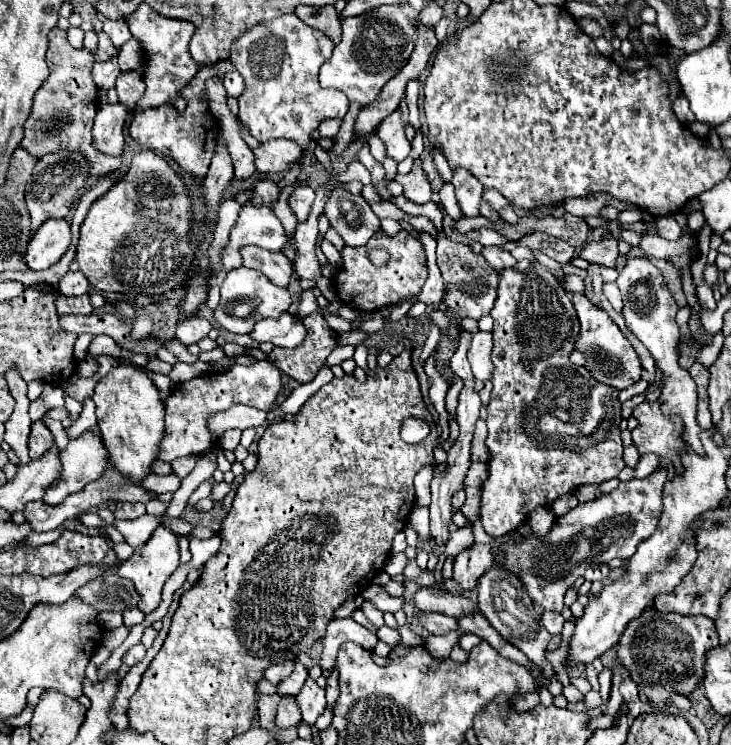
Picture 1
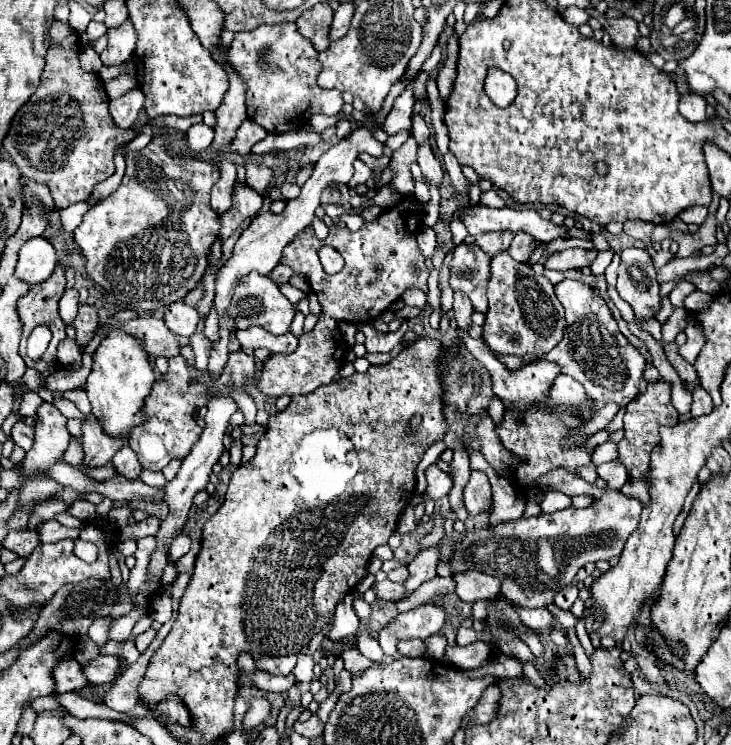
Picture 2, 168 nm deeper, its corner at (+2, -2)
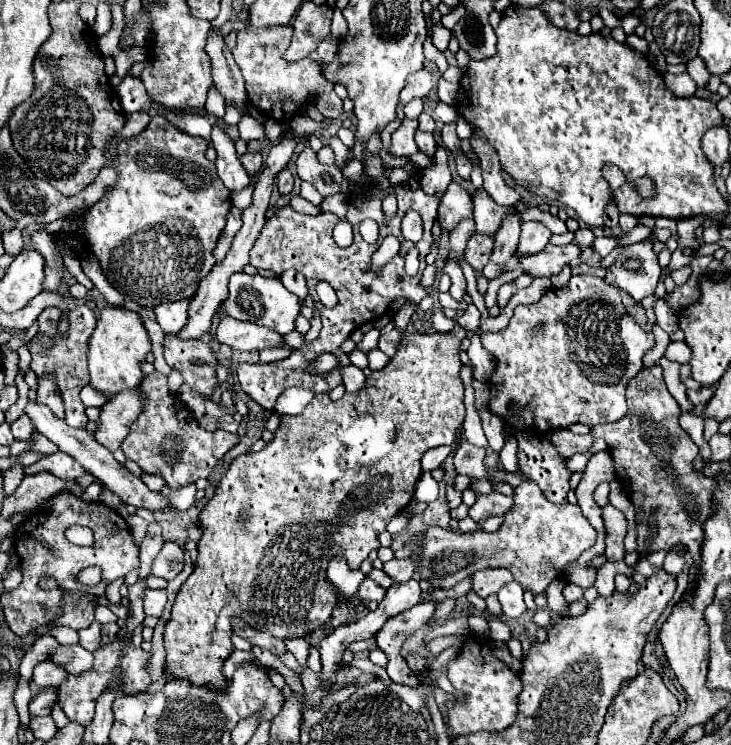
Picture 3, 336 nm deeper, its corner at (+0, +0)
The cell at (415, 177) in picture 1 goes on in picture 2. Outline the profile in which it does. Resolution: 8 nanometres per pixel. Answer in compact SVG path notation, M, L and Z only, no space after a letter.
M414 115L414 119L412 119L412 137L416 139L416 143L418 145L422 145L422 143L426 143L428 139L430 139L430 131L428 131L428 125L424 123L424 119L420 117L420 115Z

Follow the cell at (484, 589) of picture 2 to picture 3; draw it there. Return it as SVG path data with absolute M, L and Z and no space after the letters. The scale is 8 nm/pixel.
M482 569L474 573L472 589L480 597L488 597L490 593L498 593L500 587L504 587L508 581L512 581L512 573L508 569Z

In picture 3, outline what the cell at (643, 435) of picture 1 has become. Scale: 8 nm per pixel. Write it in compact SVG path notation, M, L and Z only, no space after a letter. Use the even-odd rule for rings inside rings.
M660 365L644 367L636 377L628 381L626 389L628 413L614 423L598 423L590 427L592 437L604 439L616 467L616 479L624 483L628 499L632 501L636 513L644 511L640 523L636 523L636 553L668 551L676 543L684 543L694 563L688 575L688 587L682 599L692 595L698 579L702 577L700 567L700 547L704 541L704 521L714 513L714 479L706 477L702 471L694 469L694 459L698 447L690 441L690 435L680 427L680 405L668 393ZM656 511L656 533L650 533L650 515Z

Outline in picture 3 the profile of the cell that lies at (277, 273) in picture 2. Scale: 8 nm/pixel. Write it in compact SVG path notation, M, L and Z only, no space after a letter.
M284 271L280 275L280 279L292 293L296 293L300 297L300 303L304 305L306 297L308 297L308 289L306 289L306 279L302 277L302 273L300 271Z

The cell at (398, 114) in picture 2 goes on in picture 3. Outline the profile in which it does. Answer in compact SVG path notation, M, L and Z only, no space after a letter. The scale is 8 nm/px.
M424 67L406 79L406 87L400 93L400 101L406 105L414 97L426 97L432 91L432 73Z

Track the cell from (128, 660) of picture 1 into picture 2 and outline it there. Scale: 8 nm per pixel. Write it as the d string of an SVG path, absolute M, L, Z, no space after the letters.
M106 655L106 657L98 657L98 659L90 661L90 665L84 667L82 671L92 685L110 685L118 679L120 667L122 667L120 657Z

